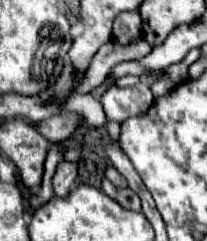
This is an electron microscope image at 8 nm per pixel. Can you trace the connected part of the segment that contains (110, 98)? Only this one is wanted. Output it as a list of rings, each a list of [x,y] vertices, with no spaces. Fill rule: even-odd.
[[[138,84],[134,88],[118,88],[112,86],[102,94],[102,106],[106,112],[106,122],[118,122],[122,124],[124,120],[132,116],[142,116],[150,110],[154,96],[146,84]]]

